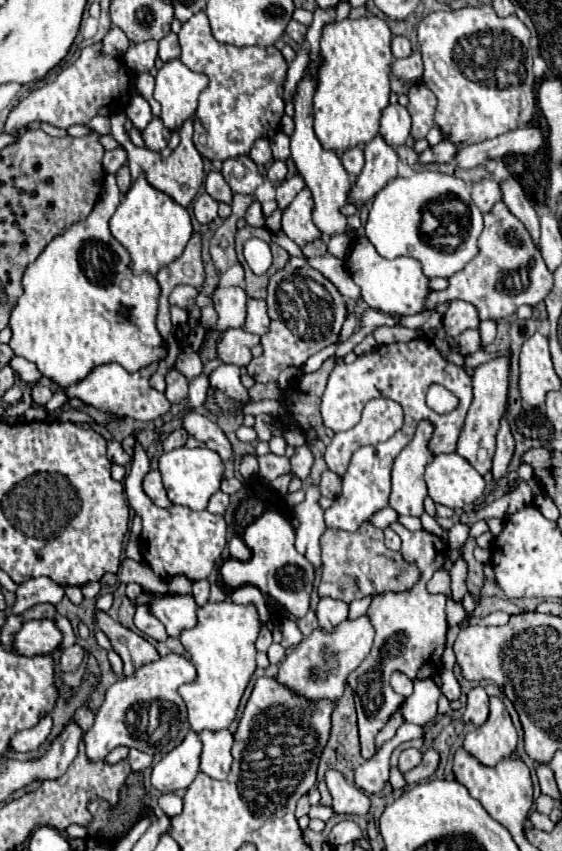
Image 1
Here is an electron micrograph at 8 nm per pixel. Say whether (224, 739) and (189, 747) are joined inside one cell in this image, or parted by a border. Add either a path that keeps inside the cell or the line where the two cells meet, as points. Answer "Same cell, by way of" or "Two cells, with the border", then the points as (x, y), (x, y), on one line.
Two cells, with the border (199, 733), (200, 740), (203, 744), (202, 755), (200, 756), (200, 772)

